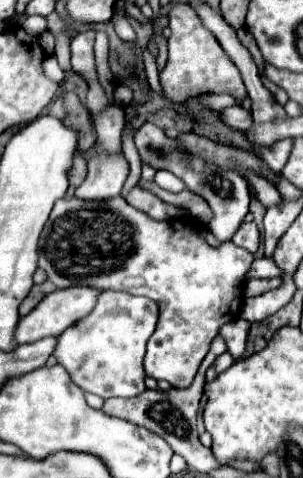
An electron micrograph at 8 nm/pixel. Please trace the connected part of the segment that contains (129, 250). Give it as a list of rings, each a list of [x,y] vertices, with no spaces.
[[[116,196],[114,200],[62,198],[54,204],[50,218],[40,234],[38,266],[58,288],[90,286],[96,290],[122,290],[134,296],[156,300],[160,308],[160,320],[146,346],[144,370],[156,380],[166,380],[176,388],[186,388],[192,384],[212,338],[226,322],[232,322],[240,316],[244,302],[242,292],[248,280],[246,274],[250,272],[254,260],[254,255],[234,244],[212,248],[198,230],[200,228],[192,218],[154,220],[138,208],[132,208],[122,196]]]

